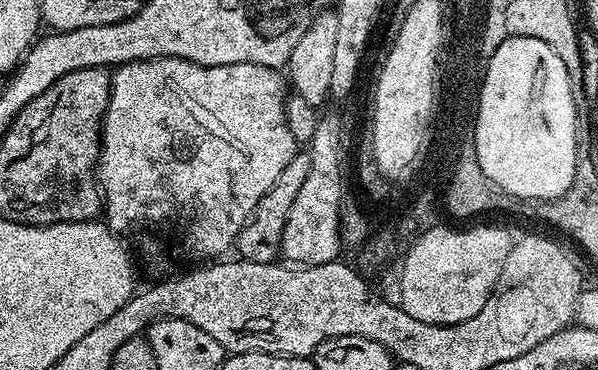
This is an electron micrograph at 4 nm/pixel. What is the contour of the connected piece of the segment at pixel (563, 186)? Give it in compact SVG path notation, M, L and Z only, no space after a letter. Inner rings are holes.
M507 36L496 47L472 122L476 157L495 189L514 199L552 201L572 187L580 160L574 93L564 59L538 37Z

